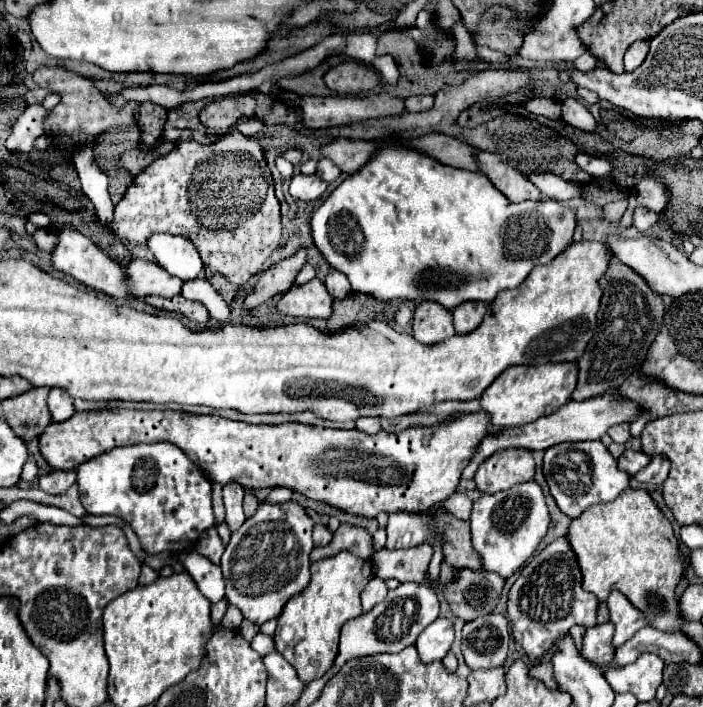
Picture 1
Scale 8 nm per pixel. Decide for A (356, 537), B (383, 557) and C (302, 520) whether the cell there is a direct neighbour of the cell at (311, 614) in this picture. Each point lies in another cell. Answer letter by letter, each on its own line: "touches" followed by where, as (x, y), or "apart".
A: touches (340, 551)
B: touches (374, 566)
C: touches (297, 593)

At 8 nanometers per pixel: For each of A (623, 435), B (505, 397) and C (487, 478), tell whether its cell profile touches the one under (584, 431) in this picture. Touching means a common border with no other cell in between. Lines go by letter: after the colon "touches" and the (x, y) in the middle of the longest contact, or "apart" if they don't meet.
A: touches (618, 423)
B: touches (537, 418)
C: touches (497, 452)

